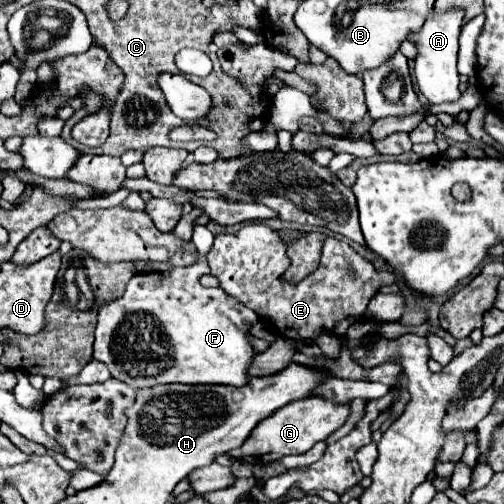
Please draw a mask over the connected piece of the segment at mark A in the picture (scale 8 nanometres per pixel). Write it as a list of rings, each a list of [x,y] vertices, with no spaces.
[[[453,9],[447,13],[431,13],[423,27],[415,33],[409,33],[407,41],[417,47],[415,57],[415,77],[425,99],[435,103],[447,103],[459,99],[459,73],[457,73],[457,53],[459,53],[459,35],[463,27],[463,9]]]

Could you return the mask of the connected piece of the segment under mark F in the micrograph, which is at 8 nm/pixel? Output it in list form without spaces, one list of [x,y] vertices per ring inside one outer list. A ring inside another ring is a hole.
[[[195,225],[193,243],[199,251],[195,265],[135,275],[127,283],[125,295],[99,311],[95,333],[97,353],[93,357],[109,367],[111,377],[133,389],[159,383],[231,387],[249,383],[249,367],[257,351],[247,335],[259,317],[221,289],[207,289],[199,283],[201,275],[209,271],[203,257],[213,245],[213,233],[205,225]],[[149,363],[157,363],[161,373],[155,377],[147,375]]]

